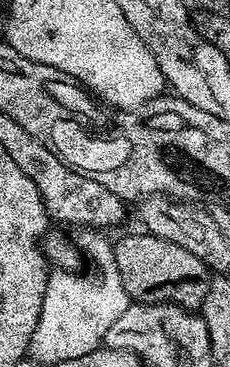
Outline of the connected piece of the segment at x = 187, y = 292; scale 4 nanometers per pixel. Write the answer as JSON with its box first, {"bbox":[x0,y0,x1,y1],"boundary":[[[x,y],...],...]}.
{"bbox":[113,234,213,309],"boundary":[[[142,234],[116,238],[113,243],[117,273],[129,299],[136,303],[175,303],[184,309],[202,308],[213,278],[209,268],[181,245],[165,241],[165,237]]]}

